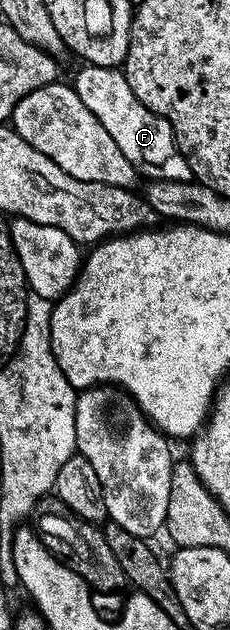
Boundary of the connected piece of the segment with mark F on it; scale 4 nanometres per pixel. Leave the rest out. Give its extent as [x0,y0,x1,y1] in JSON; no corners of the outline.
[72,64,194,181]

